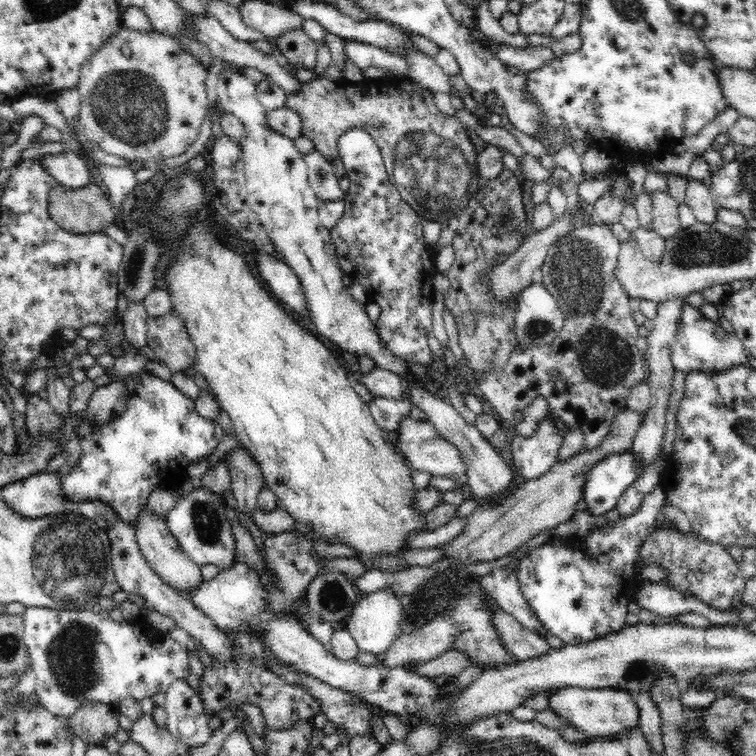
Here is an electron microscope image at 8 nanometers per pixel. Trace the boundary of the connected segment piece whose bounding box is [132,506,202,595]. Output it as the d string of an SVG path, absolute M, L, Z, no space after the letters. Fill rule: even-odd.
M144 506L132 527L136 529L137 542L145 561L170 588L178 591L180 595L184 595L188 590L192 590L192 588L196 588L200 584L200 580L202 580L201 566L192 562L190 557L182 551L176 538L168 530L164 518L156 516L151 511L151 508Z

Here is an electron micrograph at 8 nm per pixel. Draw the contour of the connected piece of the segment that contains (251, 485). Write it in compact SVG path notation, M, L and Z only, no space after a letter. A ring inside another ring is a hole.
M238 445L233 451L225 454L222 459L228 463L228 472L231 478L230 491L238 503L239 512L251 520L256 510L256 498L260 488L265 486L261 468L248 454L248 451Z

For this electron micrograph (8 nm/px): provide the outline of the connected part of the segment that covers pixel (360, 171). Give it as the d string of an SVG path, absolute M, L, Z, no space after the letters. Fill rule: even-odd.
M356 128L344 132L338 140L337 149L351 180L343 199L346 205L344 214L330 230L341 270L344 274L350 275L355 282L362 284L368 292L370 301L382 309L375 326L386 349L411 365L434 370L434 354L428 346L427 336L432 334L433 330L432 309L435 290L432 278L437 273L437 266L433 246L426 242L423 235L423 219L402 200L400 189L391 181L385 167L380 147L365 129Z

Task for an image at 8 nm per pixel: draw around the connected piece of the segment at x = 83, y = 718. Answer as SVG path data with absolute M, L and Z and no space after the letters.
M86 702L68 720L68 726L87 745L103 745L108 736L116 736L118 707L113 703Z

